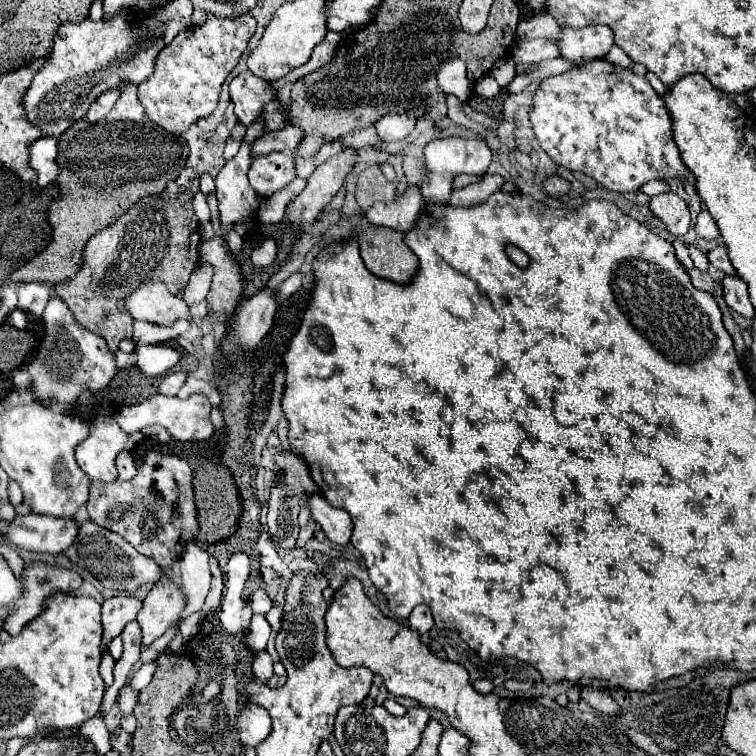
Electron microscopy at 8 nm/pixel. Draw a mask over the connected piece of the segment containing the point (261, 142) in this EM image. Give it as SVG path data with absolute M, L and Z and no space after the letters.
M288 125L282 131L266 131L262 137L258 137L250 149L252 149L252 157L258 155L268 155L274 151L284 151L284 153L294 153L296 145L300 143L302 137L302 129L296 129L292 125Z

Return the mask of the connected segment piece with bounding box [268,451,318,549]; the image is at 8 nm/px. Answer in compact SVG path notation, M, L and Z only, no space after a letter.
M286 451L284 455L276 457L276 463L280 465L280 469L284 471L282 483L278 487L274 487L270 491L270 501L268 501L268 535L270 535L270 543L274 547L284 547L284 549L294 549L296 547L296 539L298 539L298 511L300 511L300 497L318 491L316 483L310 479L310 473L306 469L306 463L302 457Z

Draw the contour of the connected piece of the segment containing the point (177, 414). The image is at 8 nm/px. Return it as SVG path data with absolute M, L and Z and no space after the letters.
M154 395L138 405L124 405L116 413L116 421L124 433L136 433L142 431L148 425L162 425L174 441L186 443L186 441L204 441L214 433L214 427L210 423L210 401L204 395L190 395L188 399L178 399L178 397L164 397L164 395Z

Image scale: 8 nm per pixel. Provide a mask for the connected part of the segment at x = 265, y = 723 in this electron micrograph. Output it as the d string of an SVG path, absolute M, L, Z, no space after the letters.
M246 711L244 719L236 721L236 729L244 745L256 747L270 735L270 715L268 711Z

